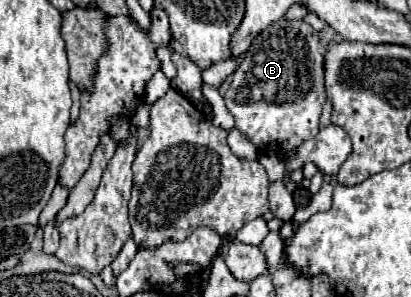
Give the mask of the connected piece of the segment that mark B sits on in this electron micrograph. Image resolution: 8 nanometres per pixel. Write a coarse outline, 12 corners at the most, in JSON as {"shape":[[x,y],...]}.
{"shape":[[277,20],[231,76],[225,106],[261,152],[319,132],[323,52]]}

